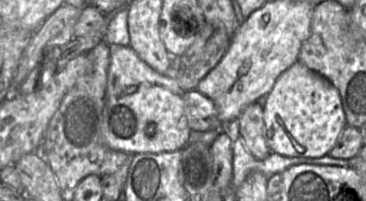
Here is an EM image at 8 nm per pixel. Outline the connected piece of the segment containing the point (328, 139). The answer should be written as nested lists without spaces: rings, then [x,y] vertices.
[[[299,60],[279,75],[267,94],[263,119],[268,147],[286,157],[320,158],[328,155],[347,126],[338,89]]]

